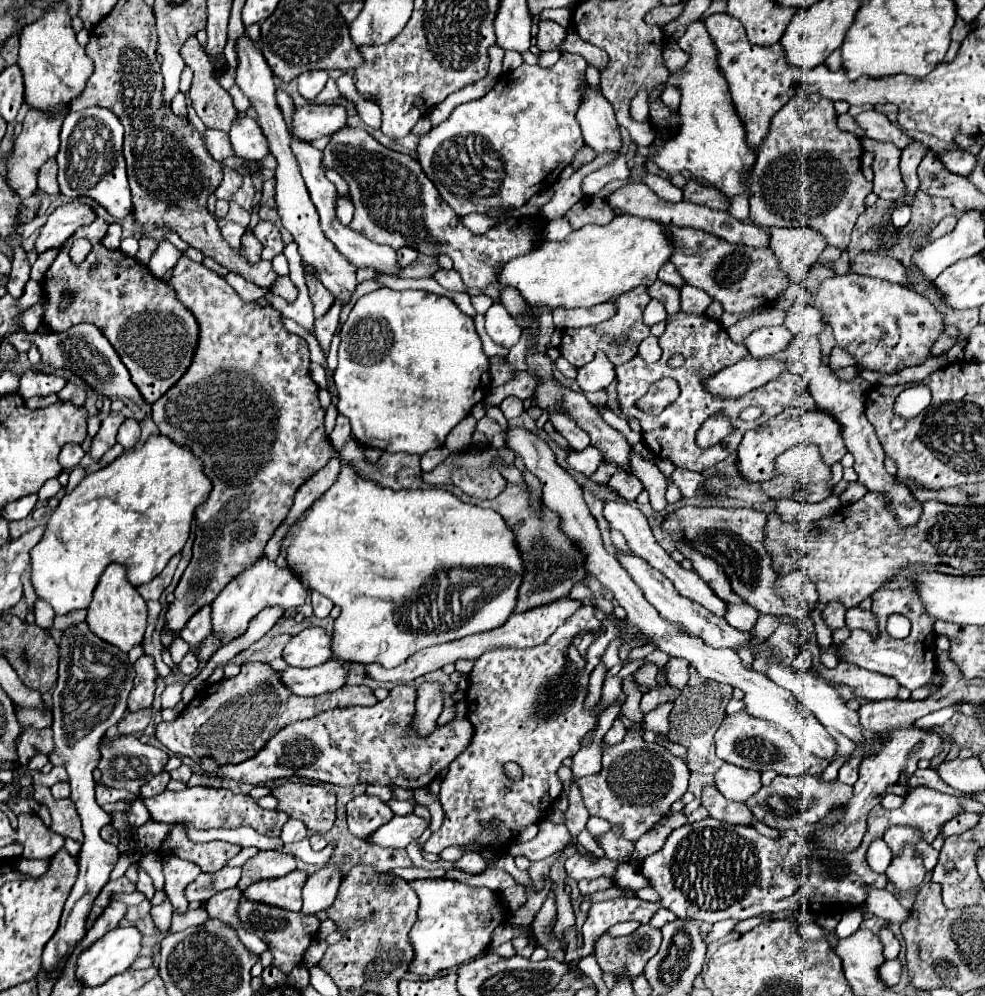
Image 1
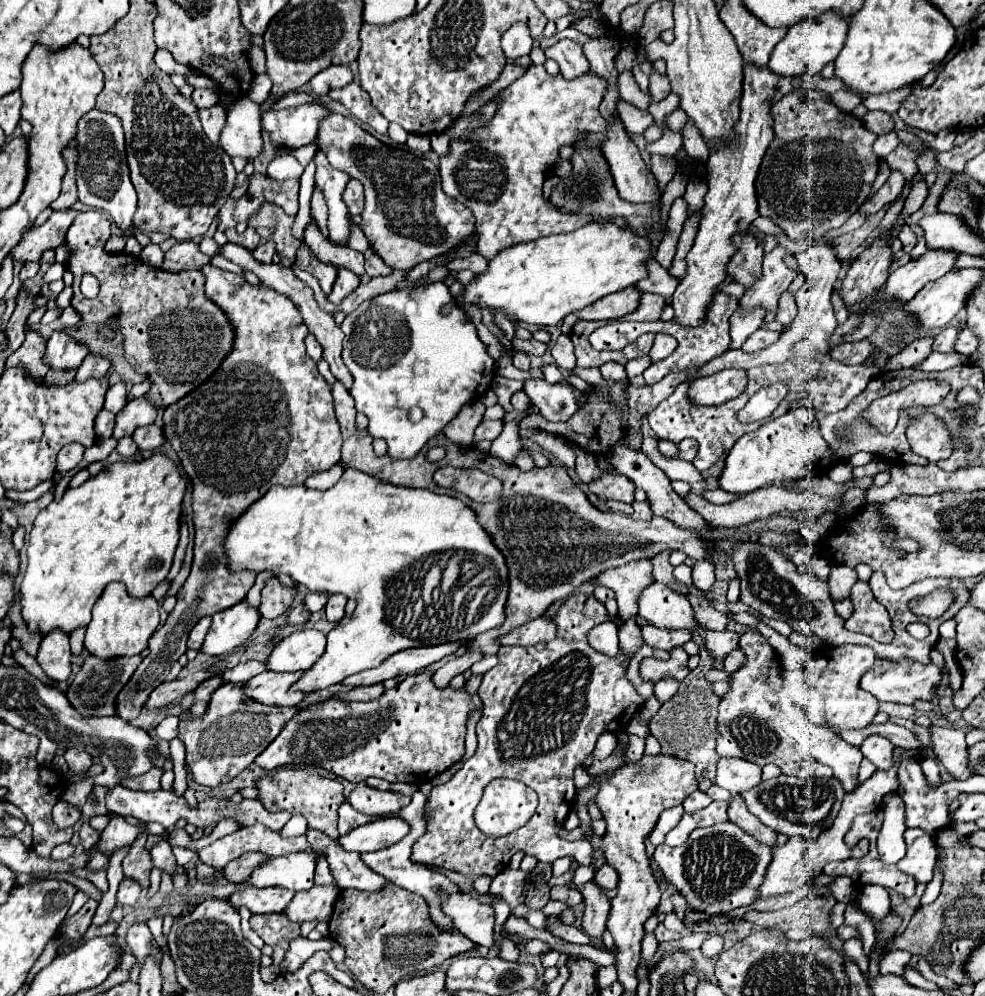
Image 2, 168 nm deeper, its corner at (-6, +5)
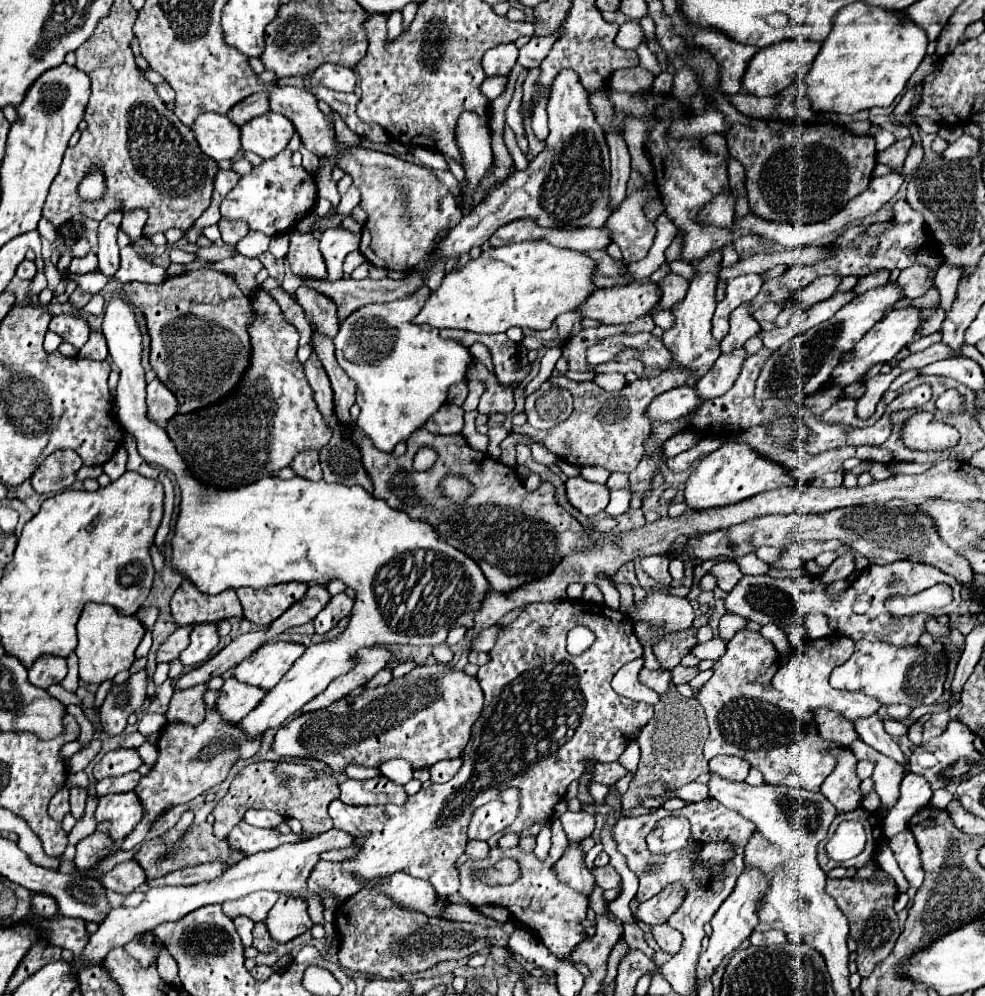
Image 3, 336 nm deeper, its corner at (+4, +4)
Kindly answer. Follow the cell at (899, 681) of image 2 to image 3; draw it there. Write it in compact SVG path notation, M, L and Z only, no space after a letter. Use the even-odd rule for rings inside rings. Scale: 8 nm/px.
M859 640L853 656L837 666L831 674L831 686L851 692L863 692L877 698L881 704L907 704L911 708L919 704L937 704L943 696L943 684L947 678L947 656L941 640L931 646L893 646L887 642Z

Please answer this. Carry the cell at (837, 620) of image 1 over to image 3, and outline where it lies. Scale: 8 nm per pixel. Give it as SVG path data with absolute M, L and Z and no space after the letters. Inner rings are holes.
M851 552L841 554L827 570L825 574L819 578L823 584L831 584L835 580L847 580L851 576L851 572L855 570L855 556Z

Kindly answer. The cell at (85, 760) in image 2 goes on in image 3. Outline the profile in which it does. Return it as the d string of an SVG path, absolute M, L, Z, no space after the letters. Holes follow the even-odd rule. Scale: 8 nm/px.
M73 788L71 790L71 814L75 820L79 820L85 812L85 800L87 800L87 792L81 788Z

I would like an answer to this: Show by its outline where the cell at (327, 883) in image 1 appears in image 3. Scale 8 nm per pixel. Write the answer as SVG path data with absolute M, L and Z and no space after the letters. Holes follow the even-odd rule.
M281 896L271 908L265 926L277 944L285 944L297 938L313 926L307 914L307 902L301 902L301 898L293 896Z

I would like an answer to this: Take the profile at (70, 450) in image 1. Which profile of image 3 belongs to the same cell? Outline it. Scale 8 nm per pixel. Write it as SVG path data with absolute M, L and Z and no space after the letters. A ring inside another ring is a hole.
M57 450L47 456L31 476L31 486L37 494L57 494L75 482L77 470L83 466L75 450Z

